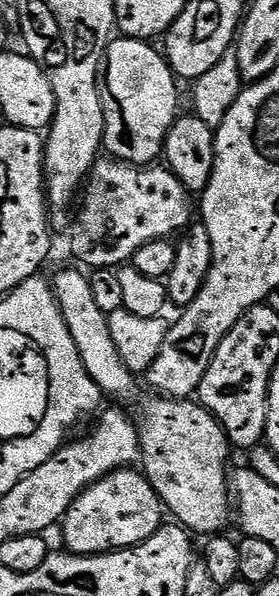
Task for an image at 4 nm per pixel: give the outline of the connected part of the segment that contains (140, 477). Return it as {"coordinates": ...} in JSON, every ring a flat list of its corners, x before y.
{"coordinates":[[133,468,119,469,90,484,69,506,61,521,62,547,75,556,102,556,105,552,120,552,122,548,135,548,145,542,164,523,165,505,151,487,146,475]]}

